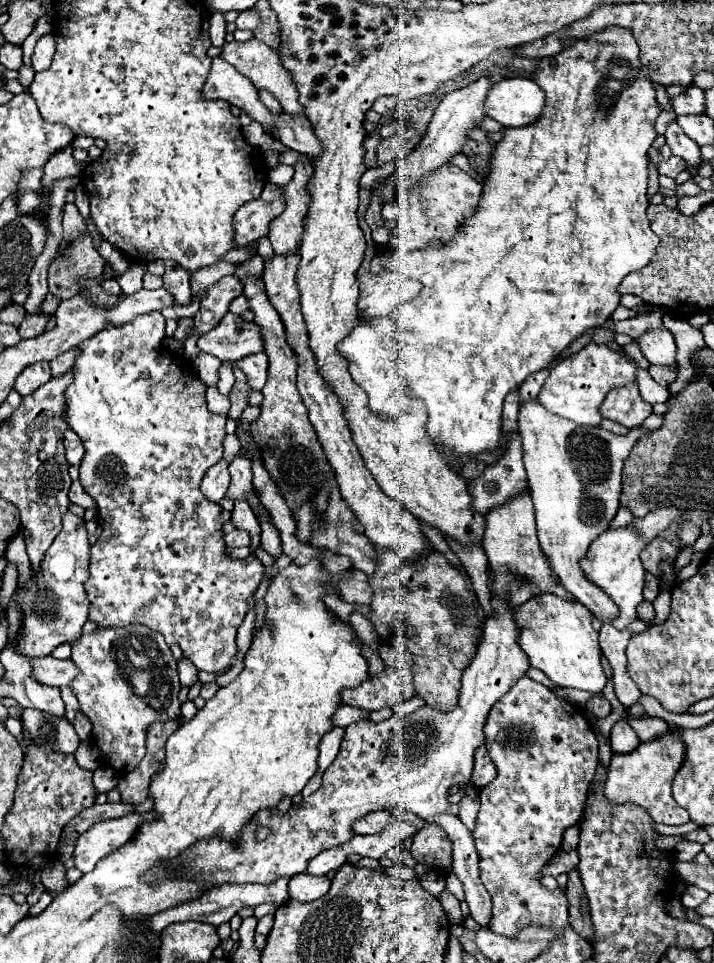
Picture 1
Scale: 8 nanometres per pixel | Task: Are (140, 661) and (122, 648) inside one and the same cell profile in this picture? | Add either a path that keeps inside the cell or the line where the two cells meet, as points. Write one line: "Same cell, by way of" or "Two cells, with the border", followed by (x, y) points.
Same cell, by way of (131, 655)

